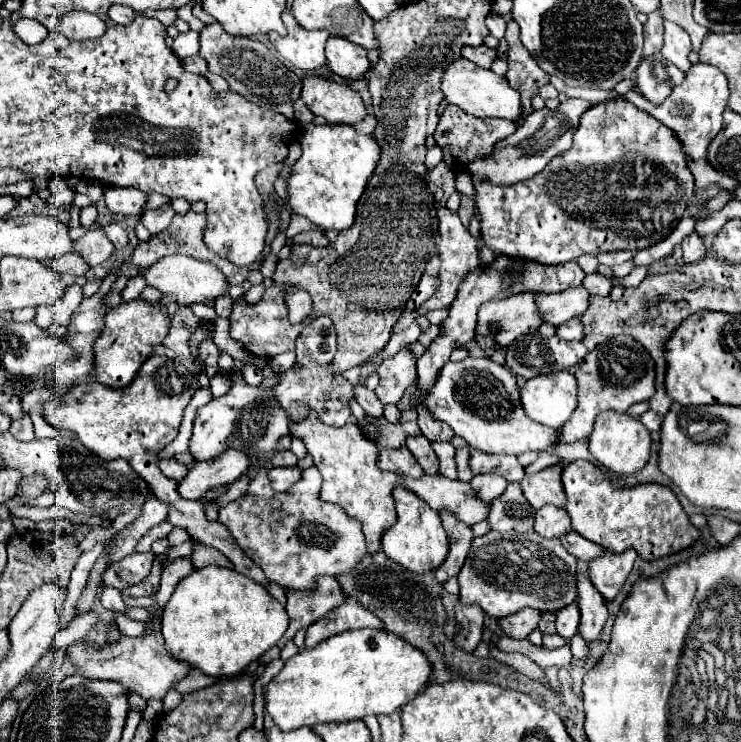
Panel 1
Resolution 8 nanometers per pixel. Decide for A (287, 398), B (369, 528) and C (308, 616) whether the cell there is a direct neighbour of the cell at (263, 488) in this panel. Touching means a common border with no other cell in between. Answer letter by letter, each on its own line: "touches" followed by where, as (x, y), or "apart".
A: apart
B: touches (340, 507)
C: touches (315, 583)

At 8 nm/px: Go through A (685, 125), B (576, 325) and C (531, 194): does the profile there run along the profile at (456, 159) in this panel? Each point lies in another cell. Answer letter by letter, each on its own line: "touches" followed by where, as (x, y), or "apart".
A: apart
B: apart
C: apart

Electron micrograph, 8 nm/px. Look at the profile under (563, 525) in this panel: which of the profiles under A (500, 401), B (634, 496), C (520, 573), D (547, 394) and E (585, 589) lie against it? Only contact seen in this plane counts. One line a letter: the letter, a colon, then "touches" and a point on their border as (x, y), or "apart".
A: apart
B: touches (569, 516)
C: touches (545, 537)
D: apart
E: apart

